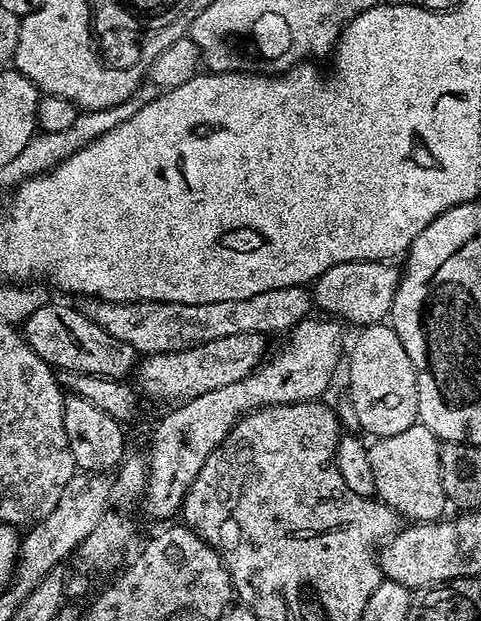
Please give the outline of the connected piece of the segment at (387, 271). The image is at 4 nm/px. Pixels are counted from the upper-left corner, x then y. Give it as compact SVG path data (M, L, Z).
M355 261L354 263L338 263L317 277L311 286L312 304L317 310L321 309L321 314L331 315L341 322L353 321L356 327L365 325L379 325L391 314L392 300L398 291L401 270L395 269L395 264L386 261Z

